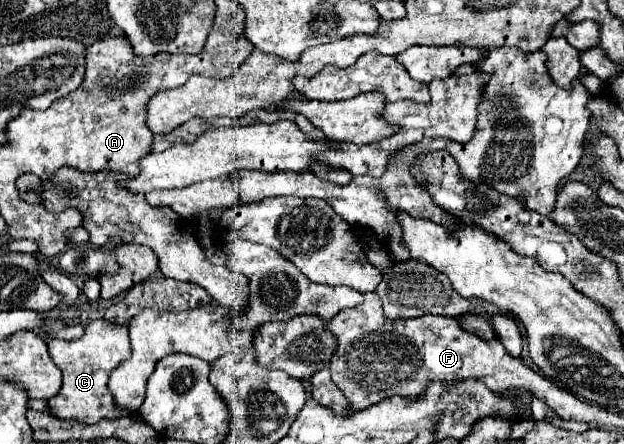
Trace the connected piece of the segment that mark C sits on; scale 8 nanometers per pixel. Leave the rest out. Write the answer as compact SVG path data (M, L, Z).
M98 319L86 325L86 331L78 341L50 339L48 351L64 377L60 393L46 401L48 413L52 417L68 419L68 421L82 421L82 423L92 425L102 419L120 419L120 417L132 415L116 407L116 401L108 389L108 377L112 369L120 365L120 361L126 361L132 355L126 327L112 325L112 323L106 323L104 319Z

